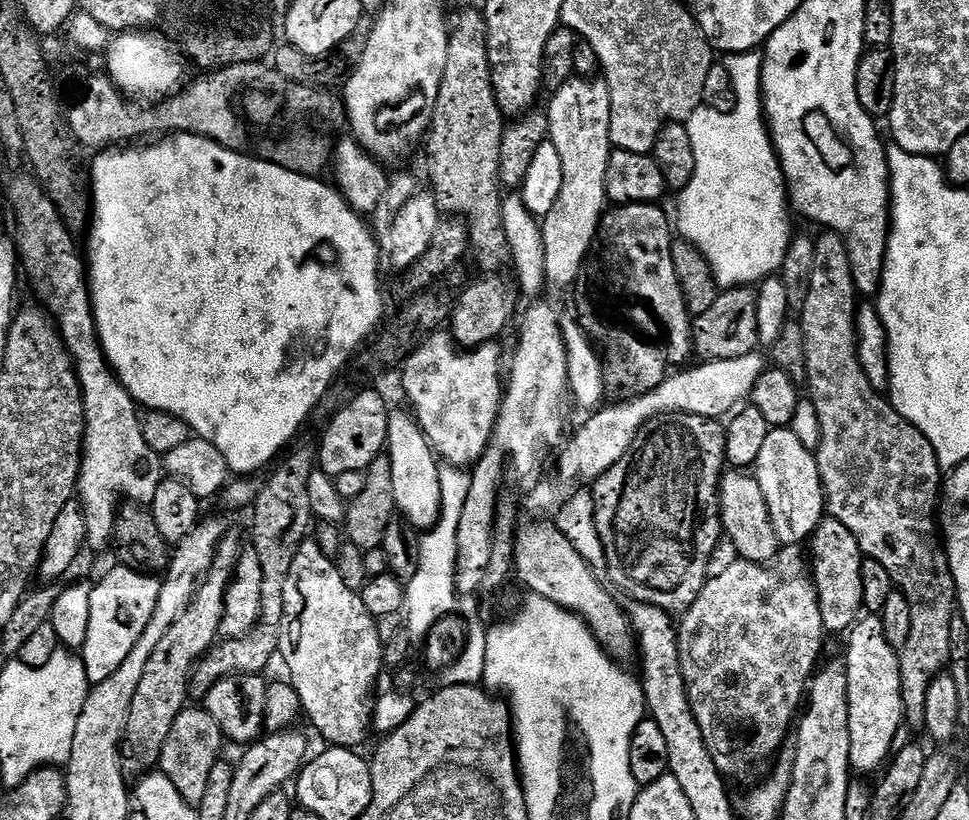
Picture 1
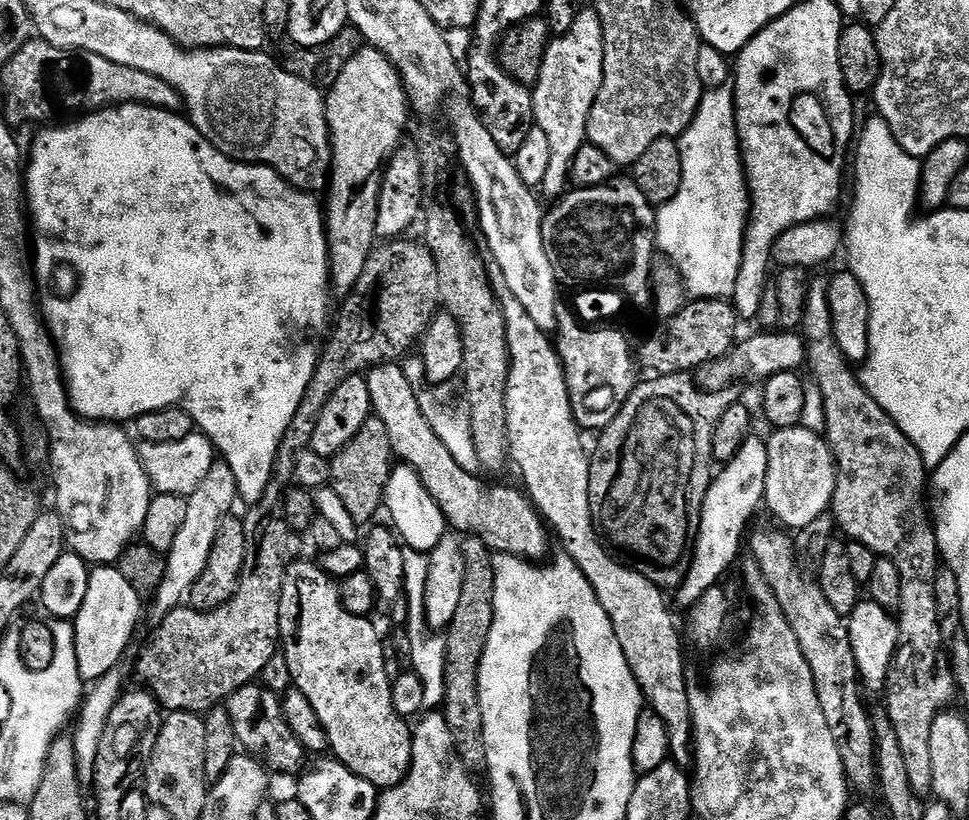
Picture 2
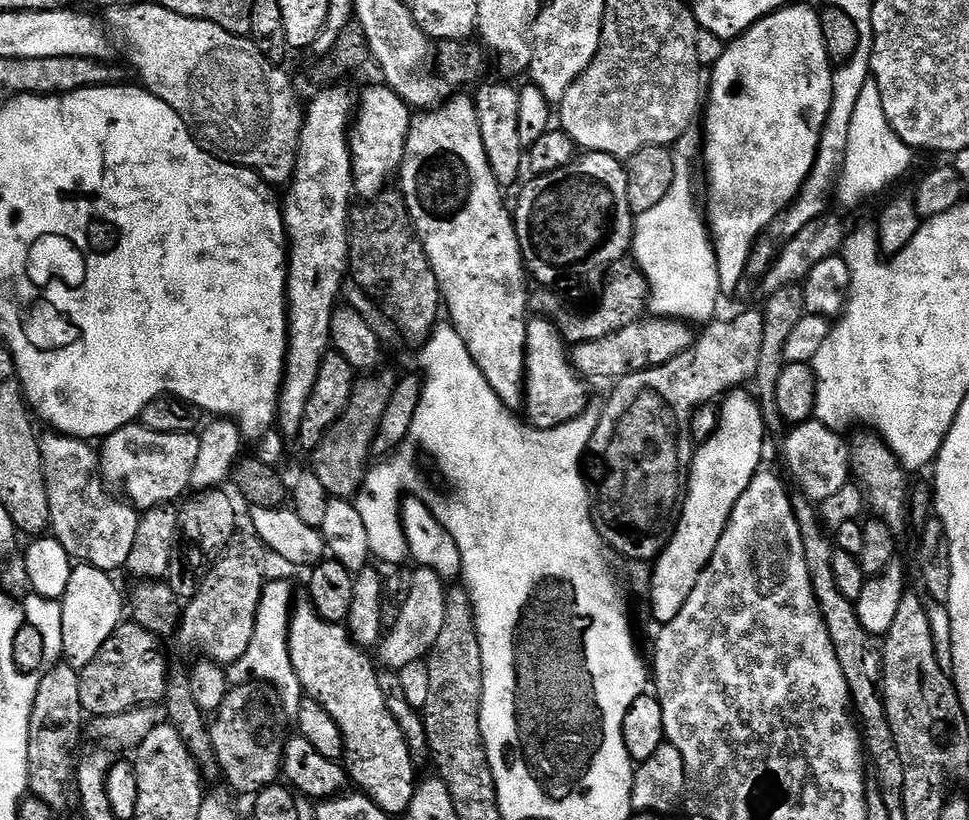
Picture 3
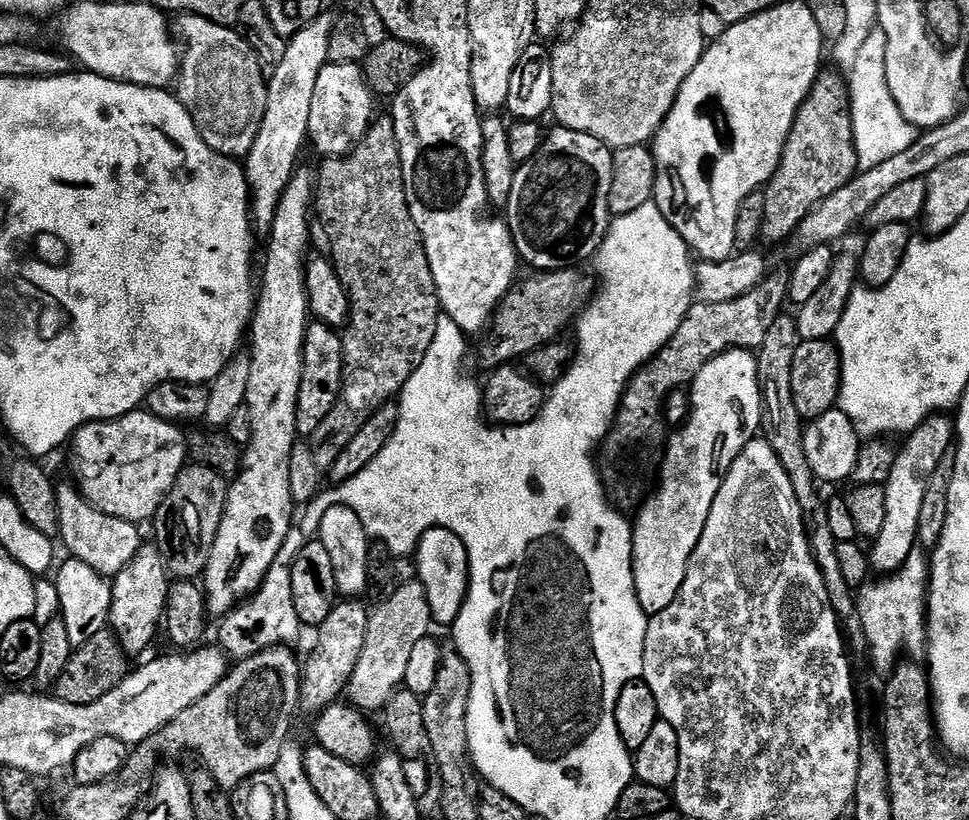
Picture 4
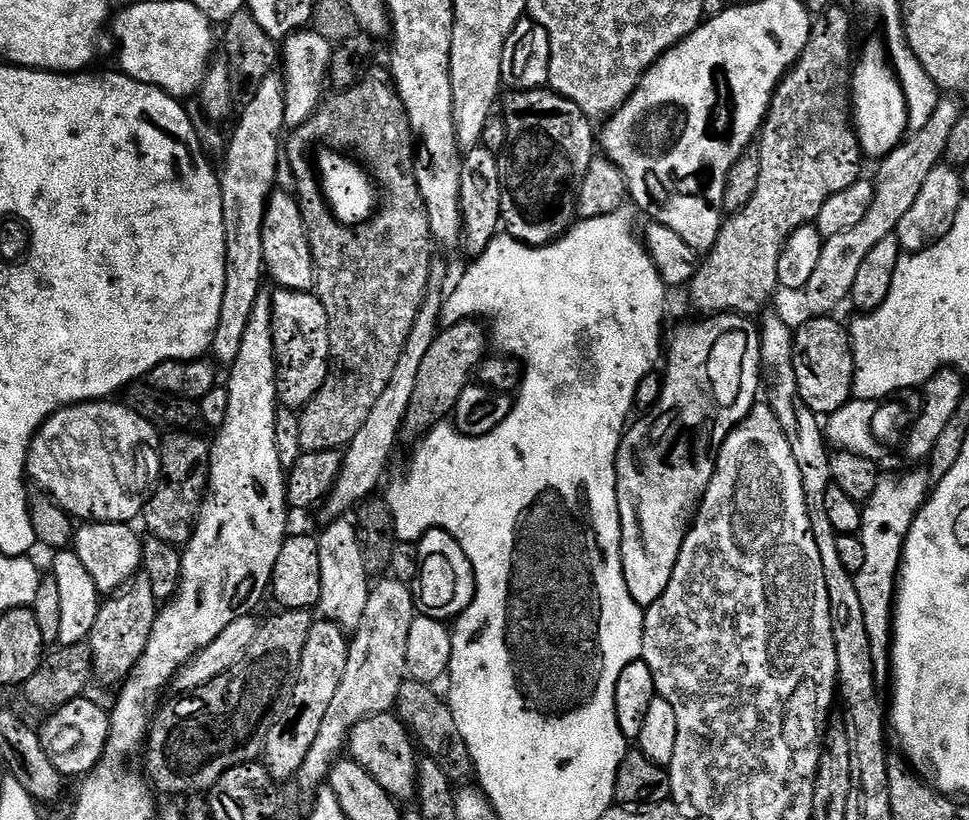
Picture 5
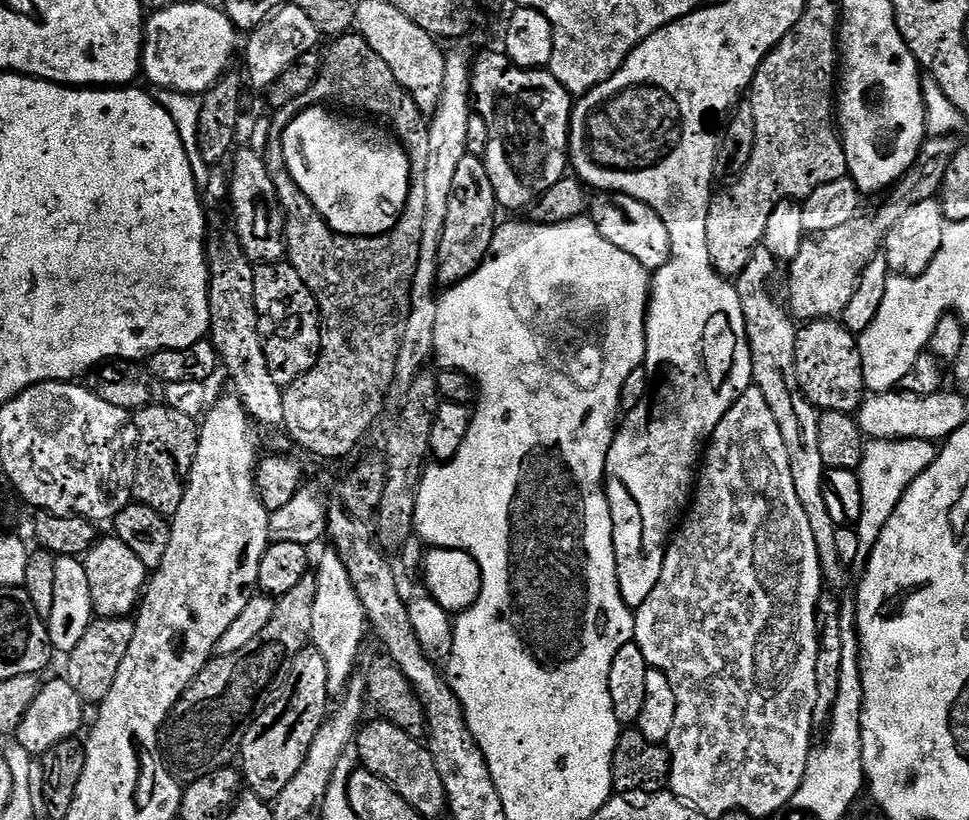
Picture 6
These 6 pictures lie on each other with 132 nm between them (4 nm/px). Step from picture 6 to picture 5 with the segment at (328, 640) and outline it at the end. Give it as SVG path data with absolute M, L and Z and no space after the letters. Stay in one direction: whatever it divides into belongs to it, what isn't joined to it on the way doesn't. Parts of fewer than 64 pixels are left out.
M341 518L331 521L324 528L324 532L317 537L322 575L318 610L325 619L333 621L344 631L353 632L361 625L363 611L369 601L370 577L362 560L355 525L349 519Z

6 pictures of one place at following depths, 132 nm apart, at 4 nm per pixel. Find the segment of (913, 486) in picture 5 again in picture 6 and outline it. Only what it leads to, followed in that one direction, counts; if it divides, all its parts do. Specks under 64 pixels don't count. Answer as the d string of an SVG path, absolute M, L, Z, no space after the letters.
M871 440L865 443L862 460L858 469L862 494L862 512L856 525L858 542L867 554L872 551L875 540L880 535L890 514L904 497L905 490L936 461L937 445L930 440Z

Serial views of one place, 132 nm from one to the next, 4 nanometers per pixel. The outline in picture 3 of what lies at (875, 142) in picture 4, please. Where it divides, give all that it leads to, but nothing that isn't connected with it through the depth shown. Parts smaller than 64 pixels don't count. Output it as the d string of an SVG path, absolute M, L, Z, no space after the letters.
M869 82L858 98L857 110L850 126L848 151L838 176L838 192L844 200L868 200L883 188L896 184L912 164L913 149L898 138L886 118L880 91L875 82Z

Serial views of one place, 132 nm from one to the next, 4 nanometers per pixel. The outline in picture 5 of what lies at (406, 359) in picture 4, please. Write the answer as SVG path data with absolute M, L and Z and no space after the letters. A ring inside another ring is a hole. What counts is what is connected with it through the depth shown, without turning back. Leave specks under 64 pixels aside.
M387 71L361 75L352 88L329 95L308 120L291 129L284 140L284 156L296 162L296 188L294 195L302 210L302 222L310 238L310 250L316 271L315 296L326 310L330 330L330 354L328 377L314 399L299 413L302 449L304 452L334 452L347 449L354 434L362 430L362 422L374 410L382 390L386 390L402 350L414 330L414 320L428 293L428 279L434 259L434 241L430 230L430 218L422 190L416 181L416 158L410 122L402 106L396 86ZM322 144L331 151L350 153L362 161L373 181L382 189L382 203L371 220L362 224L342 224L336 219L320 190L311 163L304 159L308 146Z

